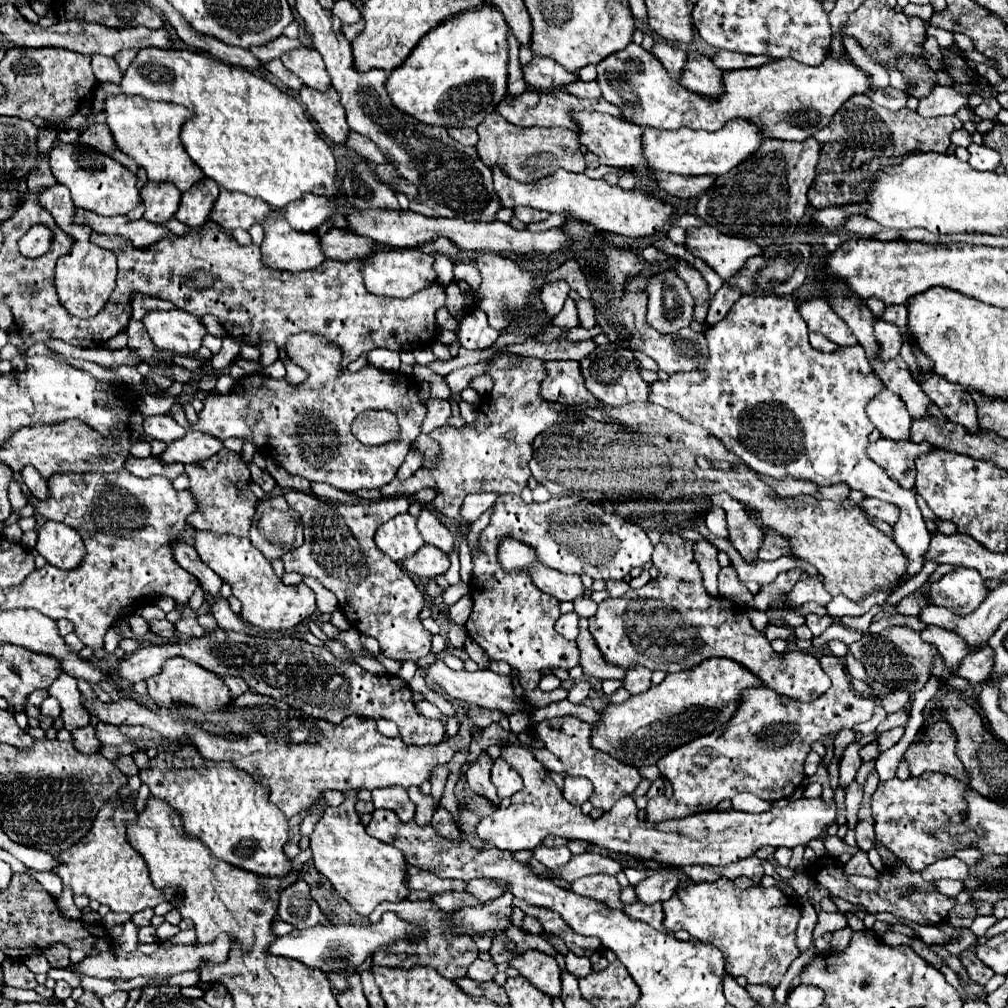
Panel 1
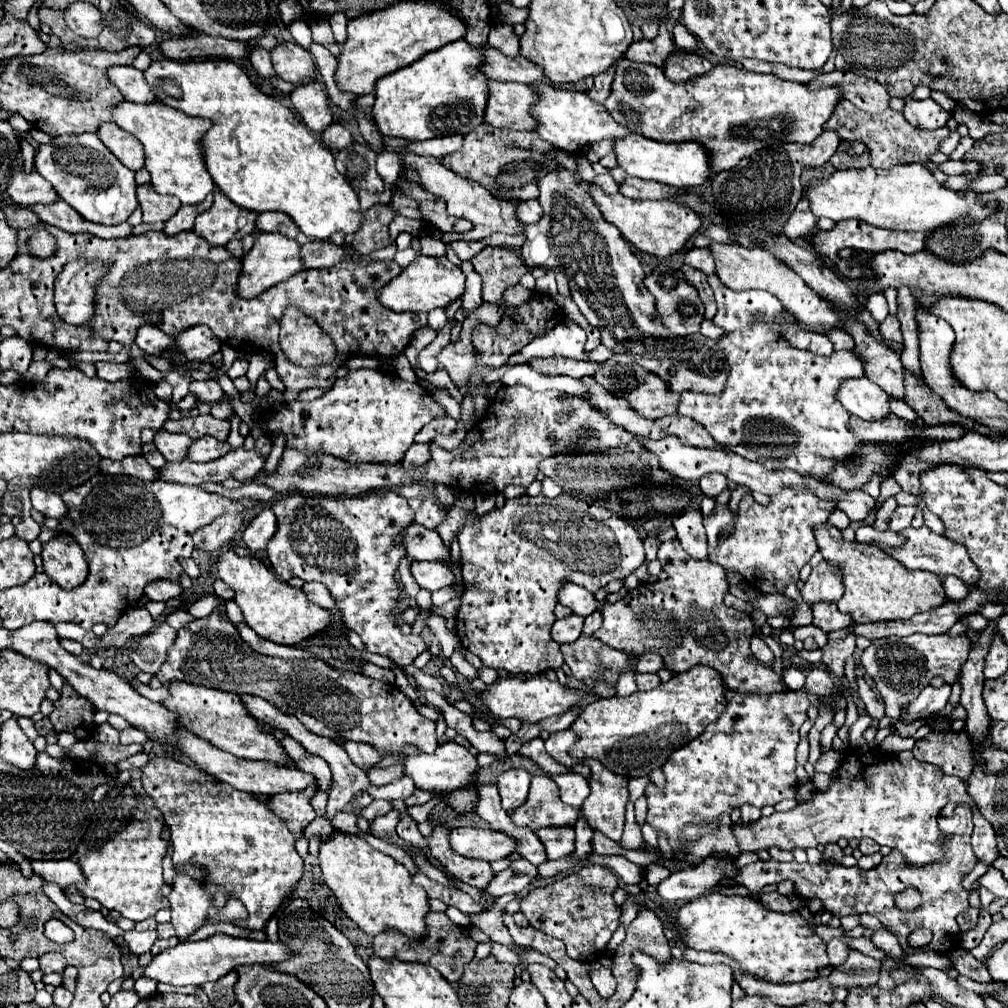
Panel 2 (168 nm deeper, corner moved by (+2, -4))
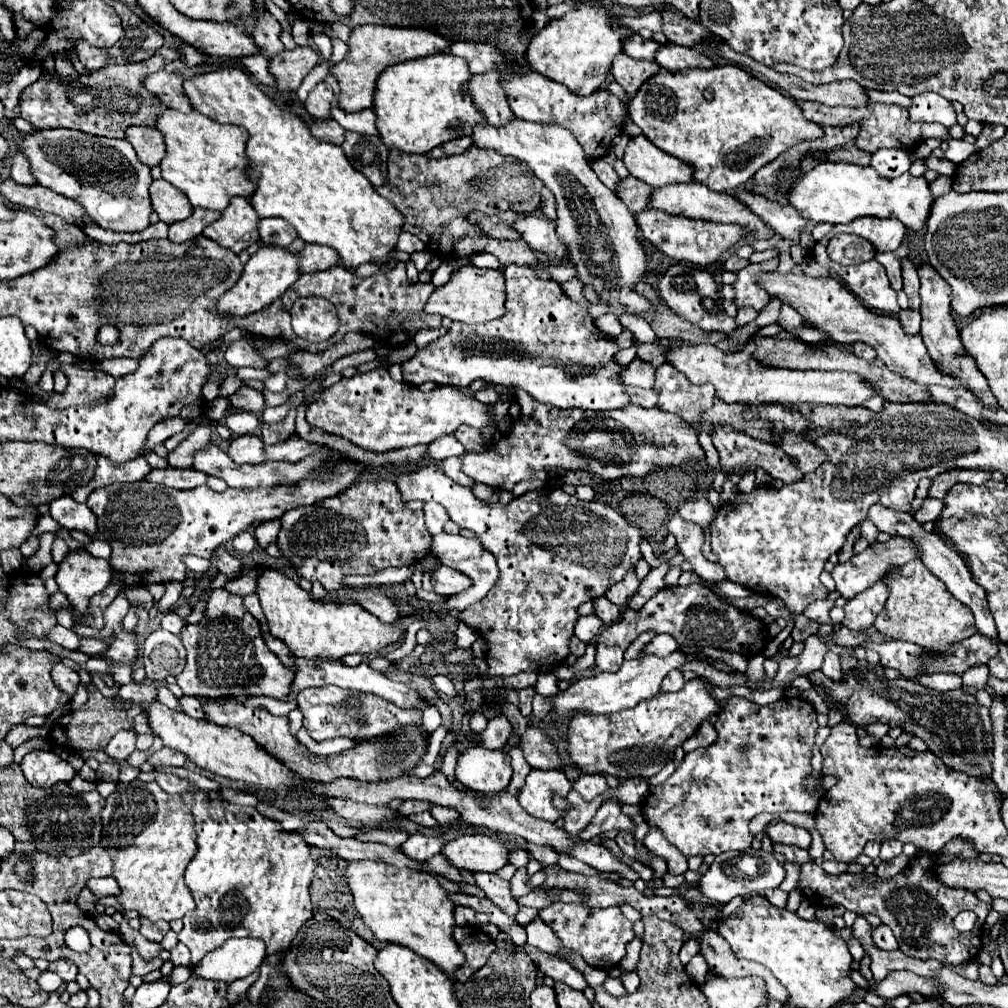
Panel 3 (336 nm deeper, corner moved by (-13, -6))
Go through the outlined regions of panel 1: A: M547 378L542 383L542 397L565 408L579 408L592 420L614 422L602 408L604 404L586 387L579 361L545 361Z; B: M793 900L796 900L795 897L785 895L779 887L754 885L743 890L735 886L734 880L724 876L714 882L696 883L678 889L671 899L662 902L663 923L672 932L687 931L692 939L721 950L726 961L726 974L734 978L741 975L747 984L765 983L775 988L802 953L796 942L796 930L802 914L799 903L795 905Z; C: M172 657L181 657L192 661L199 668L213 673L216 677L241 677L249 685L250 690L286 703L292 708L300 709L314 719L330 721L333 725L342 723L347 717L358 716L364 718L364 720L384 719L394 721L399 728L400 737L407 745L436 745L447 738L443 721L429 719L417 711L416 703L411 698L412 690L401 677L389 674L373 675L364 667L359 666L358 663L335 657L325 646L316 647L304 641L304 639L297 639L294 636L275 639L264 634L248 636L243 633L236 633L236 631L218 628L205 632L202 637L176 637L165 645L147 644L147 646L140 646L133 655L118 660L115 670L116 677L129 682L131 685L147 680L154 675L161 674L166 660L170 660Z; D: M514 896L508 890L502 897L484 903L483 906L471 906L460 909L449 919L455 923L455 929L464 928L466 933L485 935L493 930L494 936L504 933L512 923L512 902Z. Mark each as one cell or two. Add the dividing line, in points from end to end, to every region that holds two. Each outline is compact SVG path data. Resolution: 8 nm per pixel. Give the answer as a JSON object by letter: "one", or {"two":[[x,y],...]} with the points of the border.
{"A":"one","B":"one","C":"one","D":"one"}

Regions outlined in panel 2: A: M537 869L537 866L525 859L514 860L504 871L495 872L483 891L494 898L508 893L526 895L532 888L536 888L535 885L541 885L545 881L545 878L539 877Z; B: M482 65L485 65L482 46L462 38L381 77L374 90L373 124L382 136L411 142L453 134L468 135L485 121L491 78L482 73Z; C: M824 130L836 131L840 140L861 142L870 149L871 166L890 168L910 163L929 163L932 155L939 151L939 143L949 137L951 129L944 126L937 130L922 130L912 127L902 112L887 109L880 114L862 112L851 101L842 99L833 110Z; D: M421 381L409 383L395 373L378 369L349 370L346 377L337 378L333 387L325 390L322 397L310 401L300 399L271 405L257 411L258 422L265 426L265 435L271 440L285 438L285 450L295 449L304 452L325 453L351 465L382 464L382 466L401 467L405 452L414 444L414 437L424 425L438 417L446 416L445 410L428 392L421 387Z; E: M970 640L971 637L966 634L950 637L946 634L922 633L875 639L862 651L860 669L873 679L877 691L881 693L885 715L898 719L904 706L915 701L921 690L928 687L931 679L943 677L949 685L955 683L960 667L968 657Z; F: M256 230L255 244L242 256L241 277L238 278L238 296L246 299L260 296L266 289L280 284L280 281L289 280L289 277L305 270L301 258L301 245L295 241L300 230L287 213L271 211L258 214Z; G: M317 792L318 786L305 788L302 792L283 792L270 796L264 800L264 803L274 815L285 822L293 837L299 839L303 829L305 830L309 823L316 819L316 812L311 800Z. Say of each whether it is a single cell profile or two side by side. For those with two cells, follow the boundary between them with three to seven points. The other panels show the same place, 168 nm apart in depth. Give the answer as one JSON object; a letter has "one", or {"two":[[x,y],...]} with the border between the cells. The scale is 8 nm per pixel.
{"A":"one","B":"one","C":"one","D":"one","E":"one","F":{"two":[[257,231],[280,232],[294,239]]},"G":"one"}

